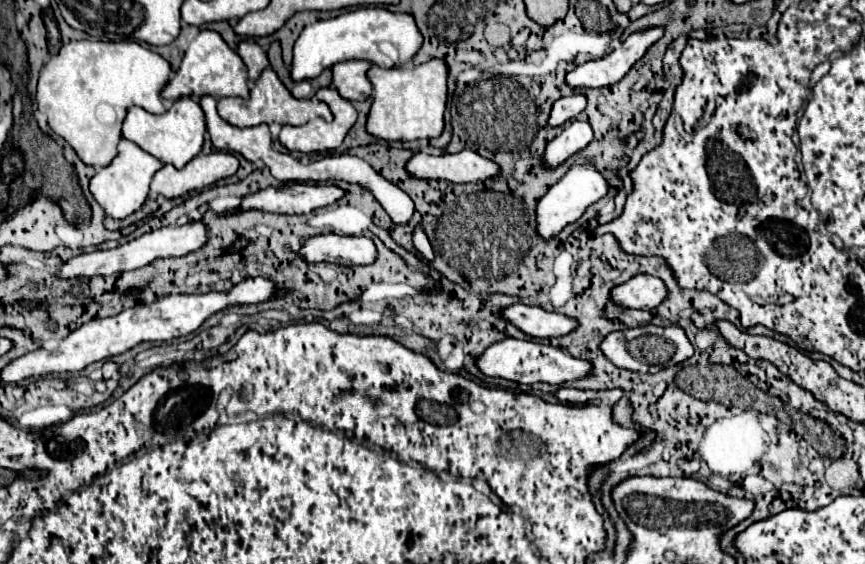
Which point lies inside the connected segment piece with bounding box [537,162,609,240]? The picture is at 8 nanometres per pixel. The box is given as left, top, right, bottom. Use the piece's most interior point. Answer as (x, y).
(583, 184)

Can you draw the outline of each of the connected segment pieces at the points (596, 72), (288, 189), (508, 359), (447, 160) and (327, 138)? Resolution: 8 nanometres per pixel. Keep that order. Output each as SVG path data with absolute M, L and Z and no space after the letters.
M649 26L645 30L633 32L611 54L571 70L567 74L567 84L571 88L601 88L617 84L631 70L631 66L641 60L657 40L663 38L663 34L663 26Z
M283 184L279 188L259 190L241 200L241 208L257 208L275 214L307 214L329 206L345 196L345 190L335 184Z
M505 338L505 340L491 344L477 360L477 366L487 376L497 376L497 378L505 378L505 380L513 380L521 384L535 384L535 382L563 384L563 382L587 378L593 372L591 362L573 358L569 352L561 348L553 348L549 344L539 344L539 342L515 340L515 338Z
M461 150L457 154L441 154L441 156L415 154L407 162L405 170L415 178L425 178L425 180L445 178L455 184L487 180L501 174L499 164L479 156L473 150Z
M333 86L317 90L315 96L331 108L331 112L333 112L335 118L333 118L333 122L327 122L324 119L315 119L299 126L299 128L295 128L295 126L291 125L283 125L281 132L279 132L278 141L281 142L289 152L303 152L303 154L307 154L307 152L327 152L327 150L335 150L335 148L341 146L341 142L343 142L343 138L347 136L349 128L351 128L351 126L355 124L355 120L357 120L357 110L353 108L353 104L351 104L349 100L341 98L339 92L337 92Z

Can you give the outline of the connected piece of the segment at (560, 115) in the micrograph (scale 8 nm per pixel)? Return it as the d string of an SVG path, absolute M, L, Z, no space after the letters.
M573 94L573 96L565 96L559 98L553 104L551 116L549 116L549 124L551 126L561 126L573 118L577 118L579 112L583 112L587 106L587 96L585 94Z

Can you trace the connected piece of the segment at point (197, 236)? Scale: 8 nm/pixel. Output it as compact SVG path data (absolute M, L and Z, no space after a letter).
M195 220L195 222L187 222L183 226L165 226L159 230L153 230L149 234L143 234L137 240L131 240L123 246L117 246L113 250L93 250L89 254L79 254L75 258L71 258L69 262L63 264L61 272L57 272L59 278L79 278L79 276L109 276L115 272L125 272L125 270L137 270L141 266L151 264L157 258L171 258L171 256L185 256L191 254L199 248L203 248L207 244L207 226L203 224L203 220Z

